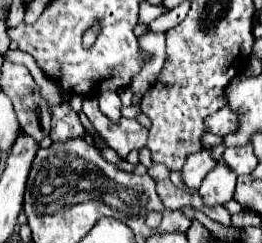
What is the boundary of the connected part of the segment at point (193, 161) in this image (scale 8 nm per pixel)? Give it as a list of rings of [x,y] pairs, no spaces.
[[[206,147],[206,151],[196,153],[196,155],[188,155],[184,167],[182,167],[182,181],[188,189],[196,191],[202,183],[202,179],[208,175],[208,171],[216,165],[216,161],[210,155],[210,147]]]

